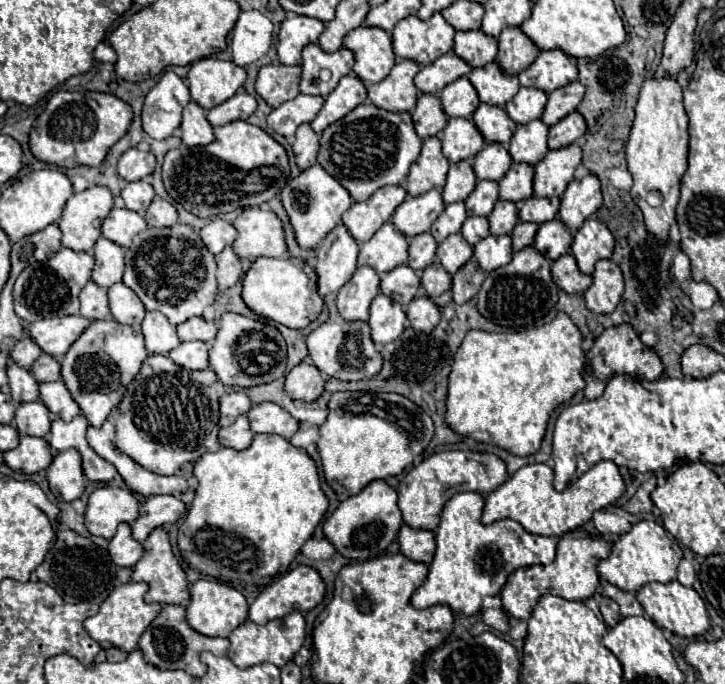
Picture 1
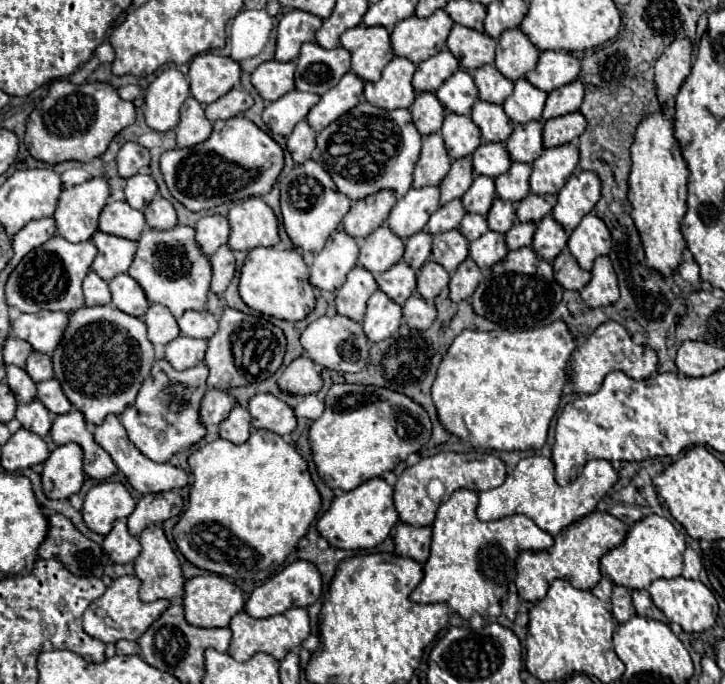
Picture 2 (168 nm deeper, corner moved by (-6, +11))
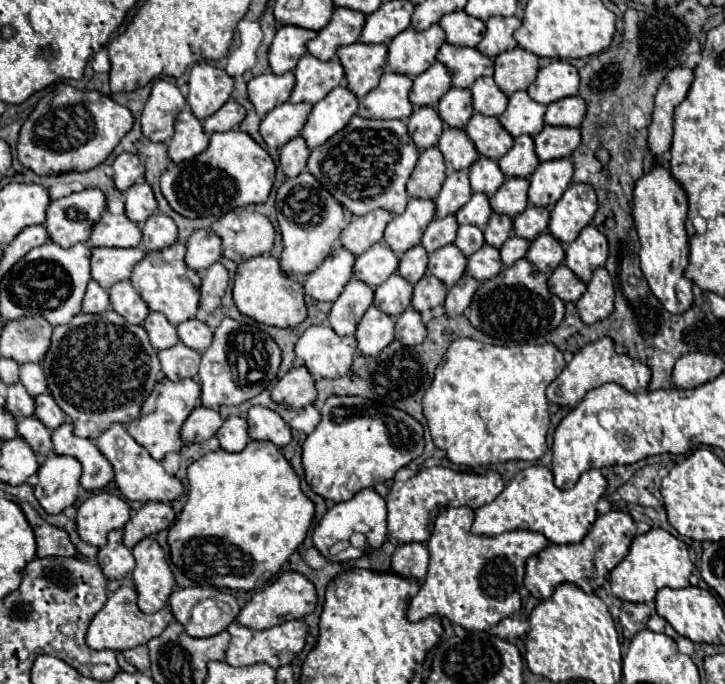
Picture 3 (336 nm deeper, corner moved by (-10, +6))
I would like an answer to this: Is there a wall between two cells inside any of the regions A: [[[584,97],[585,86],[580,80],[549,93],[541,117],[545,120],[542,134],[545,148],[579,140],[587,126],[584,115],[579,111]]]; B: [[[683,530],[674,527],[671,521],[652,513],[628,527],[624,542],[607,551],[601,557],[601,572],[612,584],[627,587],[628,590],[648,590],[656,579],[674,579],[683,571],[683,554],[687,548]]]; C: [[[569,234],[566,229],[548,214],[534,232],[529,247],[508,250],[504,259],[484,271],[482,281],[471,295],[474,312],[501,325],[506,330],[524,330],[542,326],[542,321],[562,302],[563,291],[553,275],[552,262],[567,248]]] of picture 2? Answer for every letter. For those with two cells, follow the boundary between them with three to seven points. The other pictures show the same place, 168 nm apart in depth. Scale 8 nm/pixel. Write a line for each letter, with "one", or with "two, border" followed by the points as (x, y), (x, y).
A: two, border (578, 111), (560, 114), (545, 120)
B: one
C: two, border (531, 245), (540, 255), (551, 262)

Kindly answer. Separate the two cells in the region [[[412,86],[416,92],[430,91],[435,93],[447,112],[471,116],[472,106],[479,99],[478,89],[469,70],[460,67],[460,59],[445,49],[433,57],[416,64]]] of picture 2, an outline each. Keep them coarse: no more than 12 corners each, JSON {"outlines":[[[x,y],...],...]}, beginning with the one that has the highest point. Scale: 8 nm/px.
{"outlines":[[[445,49],[416,64],[412,86],[435,93],[458,69]],[[458,69],[436,97],[447,112],[471,116],[479,99],[469,70]]]}

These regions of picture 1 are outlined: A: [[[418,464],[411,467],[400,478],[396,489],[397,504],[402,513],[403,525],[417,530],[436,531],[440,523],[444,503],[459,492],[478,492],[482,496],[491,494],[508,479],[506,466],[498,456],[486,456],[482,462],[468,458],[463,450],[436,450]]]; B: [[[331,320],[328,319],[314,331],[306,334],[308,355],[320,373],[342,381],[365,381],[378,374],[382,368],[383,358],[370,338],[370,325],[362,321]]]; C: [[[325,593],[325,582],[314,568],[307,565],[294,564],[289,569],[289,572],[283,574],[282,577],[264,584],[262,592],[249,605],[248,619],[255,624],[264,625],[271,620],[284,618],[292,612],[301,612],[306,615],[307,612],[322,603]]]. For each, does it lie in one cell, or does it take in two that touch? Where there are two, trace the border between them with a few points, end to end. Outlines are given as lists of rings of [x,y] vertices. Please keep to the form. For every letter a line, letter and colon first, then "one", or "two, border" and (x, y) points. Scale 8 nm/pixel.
A: one
B: one
C: one

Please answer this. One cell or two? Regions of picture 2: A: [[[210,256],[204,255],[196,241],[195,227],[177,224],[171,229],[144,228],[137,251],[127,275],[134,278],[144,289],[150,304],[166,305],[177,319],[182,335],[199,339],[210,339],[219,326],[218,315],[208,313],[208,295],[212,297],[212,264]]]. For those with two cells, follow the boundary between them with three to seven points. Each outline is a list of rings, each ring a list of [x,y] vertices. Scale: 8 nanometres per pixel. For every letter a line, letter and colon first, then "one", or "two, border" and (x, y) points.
A: two, border (207, 309), (186, 310), (177, 320)

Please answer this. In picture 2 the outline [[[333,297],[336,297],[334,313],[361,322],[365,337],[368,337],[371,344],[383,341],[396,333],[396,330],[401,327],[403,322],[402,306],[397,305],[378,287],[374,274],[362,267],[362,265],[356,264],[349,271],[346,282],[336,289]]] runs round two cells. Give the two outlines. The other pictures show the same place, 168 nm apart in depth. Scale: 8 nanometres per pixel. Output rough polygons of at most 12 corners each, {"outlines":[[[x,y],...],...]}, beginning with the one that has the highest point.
{"outlines":[[[356,264],[333,294],[334,313],[362,322],[378,288],[374,274]],[[378,288],[362,323],[371,344],[396,333],[402,306]]]}

